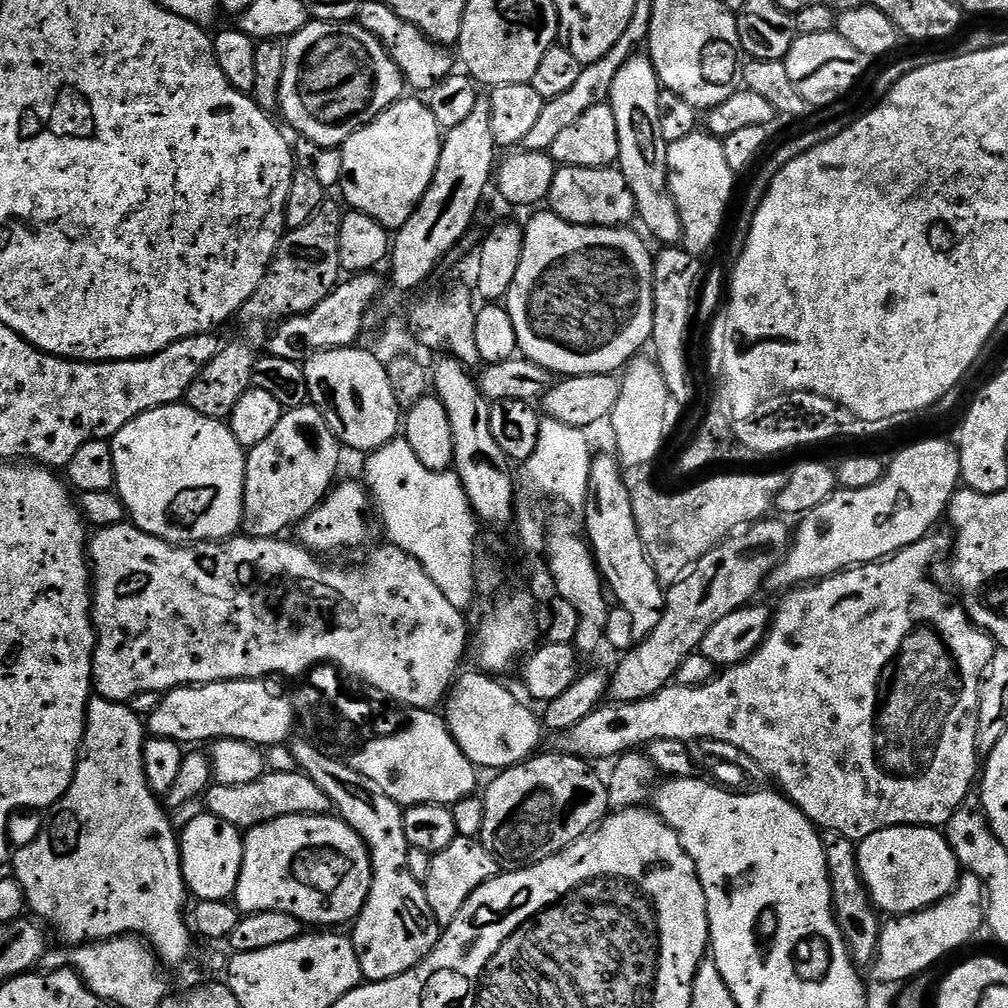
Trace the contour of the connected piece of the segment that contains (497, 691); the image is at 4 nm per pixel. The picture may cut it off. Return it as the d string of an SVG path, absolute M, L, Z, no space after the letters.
M475 671L457 675L442 708L454 742L458 742L462 754L480 770L503 770L524 763L539 749L536 747L540 744L541 717L535 716L510 689L503 688L496 681L499 679Z

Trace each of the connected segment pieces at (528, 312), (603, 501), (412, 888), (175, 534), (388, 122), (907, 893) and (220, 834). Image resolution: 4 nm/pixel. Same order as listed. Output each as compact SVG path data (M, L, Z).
M545 210L545 212L538 213L537 216L529 222L529 224L526 224L526 227L524 228L524 245L522 246L522 262L518 262L518 274L514 274L514 282L510 282L510 290L508 291L508 295L506 297L506 307L508 309L508 313L510 314L510 322L514 324L514 334L517 335L516 346L519 355L523 357L523 359L534 362L546 370L550 370L560 378L567 378L570 376L589 376L590 374L602 374L603 376L607 376L609 374L619 373L621 369L631 364L637 356L641 355L641 353L645 351L644 343L646 346L649 341L651 341L652 331L654 330L654 288L652 286L654 252L653 249L648 249L649 241L645 239L643 235L640 237L638 233L631 232L632 230L633 229L628 226L621 226L619 228L587 228L581 224L571 224L570 222L566 222L562 217L557 216L556 213L551 210Z
M593 455L588 479L588 499L582 509L583 531L611 599L630 614L632 638L639 642L649 636L654 626L658 626L666 607L666 588L658 582L654 566L642 546L642 538L634 522L634 496L628 493L627 486L620 481L620 471L622 465L615 455Z
M311 739L295 740L291 741L290 747L296 759L297 769L308 776L310 782L314 782L314 786L318 786L332 799L333 809L338 813L340 819L349 824L362 837L370 854L372 863L370 894L350 928L352 945L358 954L361 977L368 982L398 978L398 974L406 974L411 968L418 967L434 951L442 935L441 925L436 923L434 914L426 902L423 883L416 880L414 874L410 874L409 846L406 842L406 830L402 827L404 808L396 804L394 798L386 798L386 794L382 794L382 789L376 783L370 782L370 778L358 774L358 770L354 770L351 763L344 761L343 764L340 760L331 760L324 753L327 751L323 747L313 744Z
M187 403L152 408L134 418L111 441L116 471L115 491L124 504L127 519L167 544L187 546L209 540L226 541L241 531L246 482L246 449L223 420L206 418Z
M401 98L391 104L378 118L374 118L364 128L352 133L352 137L340 148L342 154L342 178L339 191L344 191L344 200L349 209L370 214L383 228L398 230L414 214L420 205L420 199L426 194L430 182L436 173L440 145L442 143L442 129L434 118L434 114L423 99L408 100Z
M887 828L870 834L870 838L859 841L856 849L856 865L864 888L872 899L873 908L881 913L889 912L889 917L905 916L911 912L921 912L923 908L934 906L956 889L956 881L962 875L960 863L956 861L954 850L948 844L948 837L936 828Z
M208 811L203 812L194 822L179 829L180 865L184 875L184 885L196 900L231 901L236 894L238 874L242 870L244 857L244 836L241 829L222 822Z

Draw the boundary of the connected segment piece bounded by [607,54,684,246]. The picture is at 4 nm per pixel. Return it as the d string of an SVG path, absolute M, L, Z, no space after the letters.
M633 54L615 75L607 103L612 105L614 119L618 121L618 167L626 178L626 186L630 186L634 194L639 223L648 227L647 235L653 241L661 240L661 245L676 246L683 241L684 231L682 218L678 218L678 208L668 185L669 144L662 138L658 123L658 94L661 90L662 85L651 60L647 55Z

